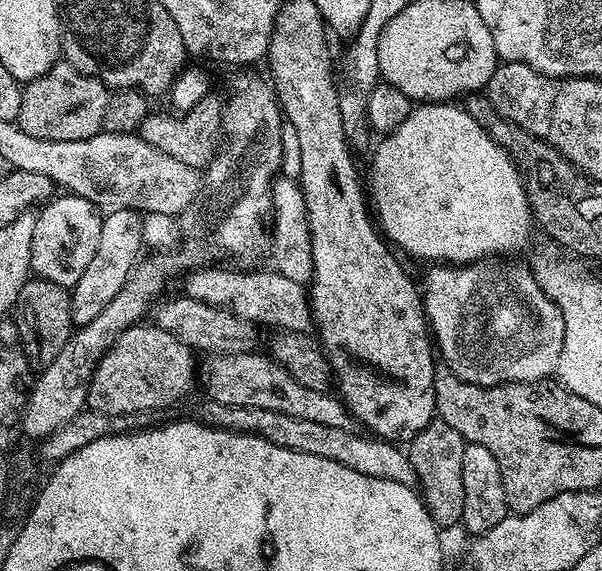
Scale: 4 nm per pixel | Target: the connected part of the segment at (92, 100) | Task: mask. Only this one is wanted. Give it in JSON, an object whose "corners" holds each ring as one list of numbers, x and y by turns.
{"corners":[[59,61,48,73,25,84,16,120,24,133,48,141,80,141,102,130,104,105,110,91,98,79,80,73,71,63]]}

